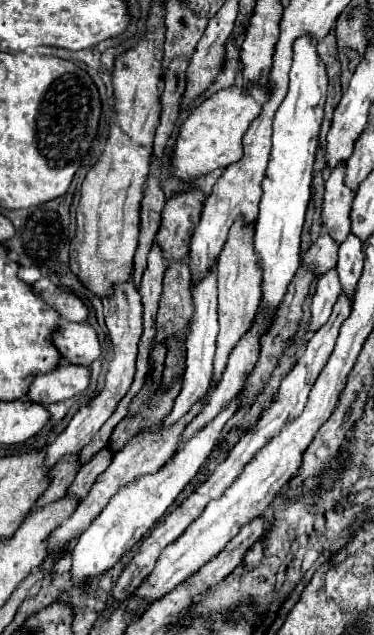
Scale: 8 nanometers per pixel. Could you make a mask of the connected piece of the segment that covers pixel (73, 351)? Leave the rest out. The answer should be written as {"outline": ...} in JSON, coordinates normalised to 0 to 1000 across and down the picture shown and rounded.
{"outline":[[[158,506],[142,540],[174,569],[238,578],[270,559],[270,540],[254,518],[233,509]]]}

